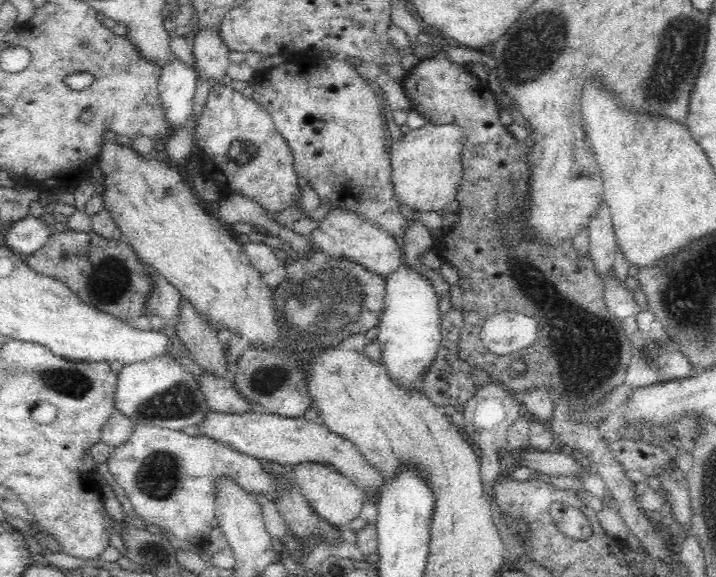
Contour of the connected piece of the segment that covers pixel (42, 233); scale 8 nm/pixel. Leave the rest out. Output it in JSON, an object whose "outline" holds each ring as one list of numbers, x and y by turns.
{"outline":[[29,215,11,224,4,236,4,244,24,257,40,250,51,234,51,229,39,218]]}

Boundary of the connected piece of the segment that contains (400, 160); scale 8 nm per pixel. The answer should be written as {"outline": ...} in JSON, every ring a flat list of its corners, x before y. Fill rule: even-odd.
{"outline":[[426,123,410,130,397,142,389,142,391,181,395,197,407,214,438,212,455,200,462,180,461,152,467,143,467,133,456,123]]}

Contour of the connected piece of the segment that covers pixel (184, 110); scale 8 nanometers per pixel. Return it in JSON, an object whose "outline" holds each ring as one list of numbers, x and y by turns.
{"outline":[[176,55,162,66,157,87,170,134,186,126,186,120,193,114,196,81,195,69]]}

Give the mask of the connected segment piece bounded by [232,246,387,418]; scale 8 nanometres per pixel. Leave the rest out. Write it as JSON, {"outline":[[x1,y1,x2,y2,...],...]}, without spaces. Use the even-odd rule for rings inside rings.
{"outline":[[314,248,307,257,288,259,286,280,272,289,276,317,280,321,280,329,286,333,288,346,286,348,254,348,249,345,236,362,233,373,233,384,240,395,252,401,263,412,278,414,279,416,295,418,302,417,314,401,308,395,308,382,303,366,313,357,314,353,326,347,342,346,342,342,349,336,366,333,380,324,385,305,387,277,370,272,363,264,347,258,328,256,320,249]]}

